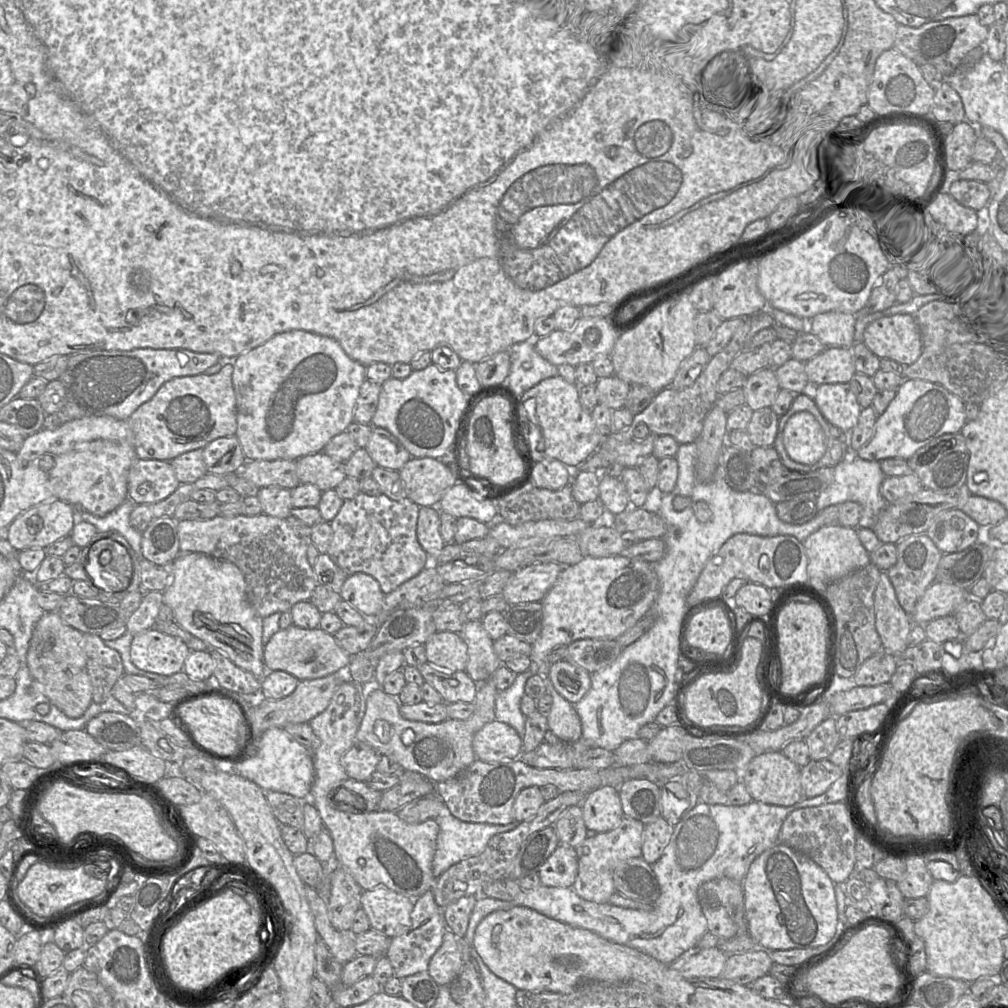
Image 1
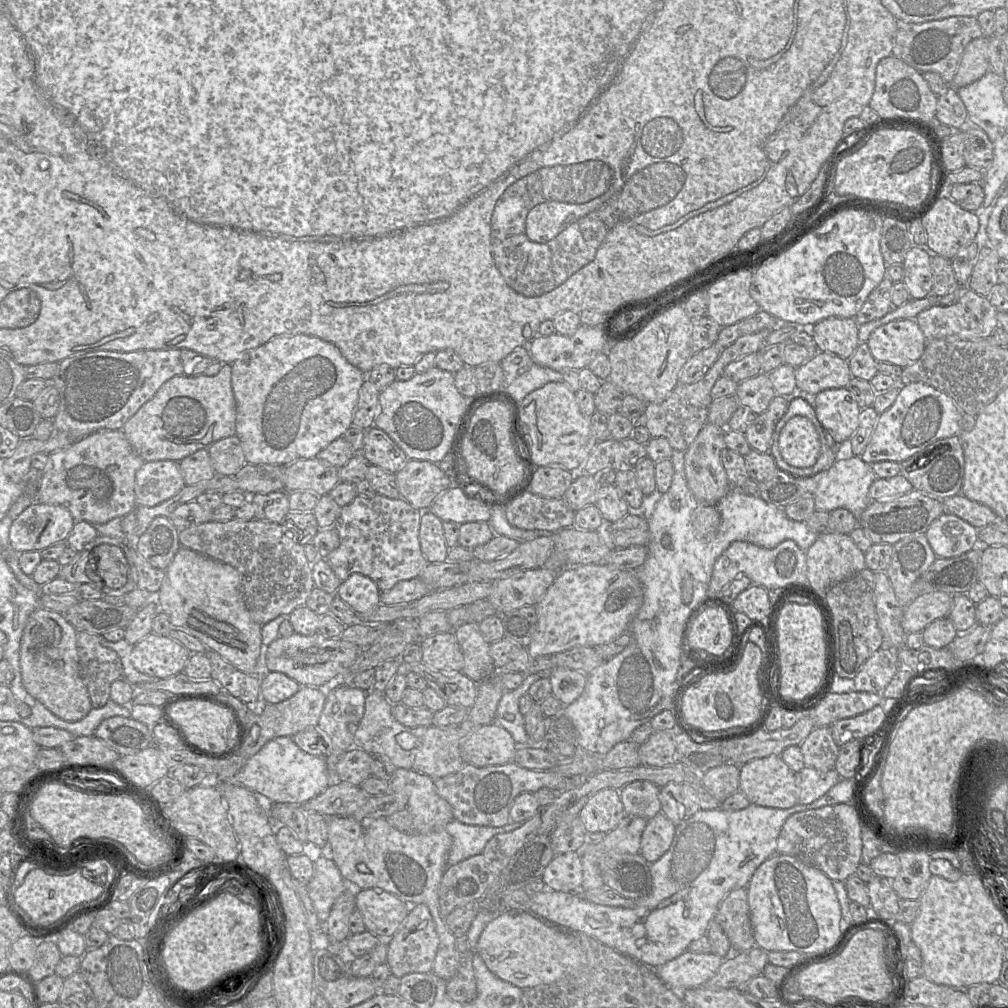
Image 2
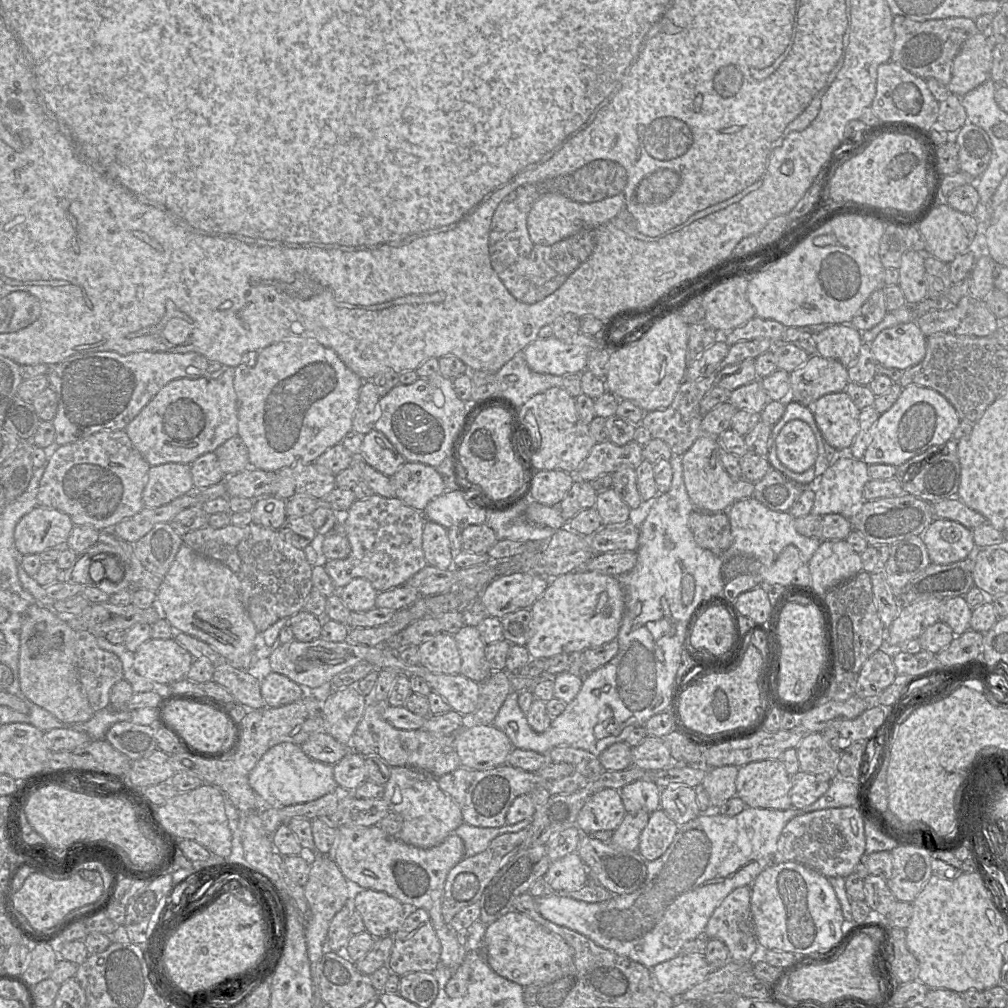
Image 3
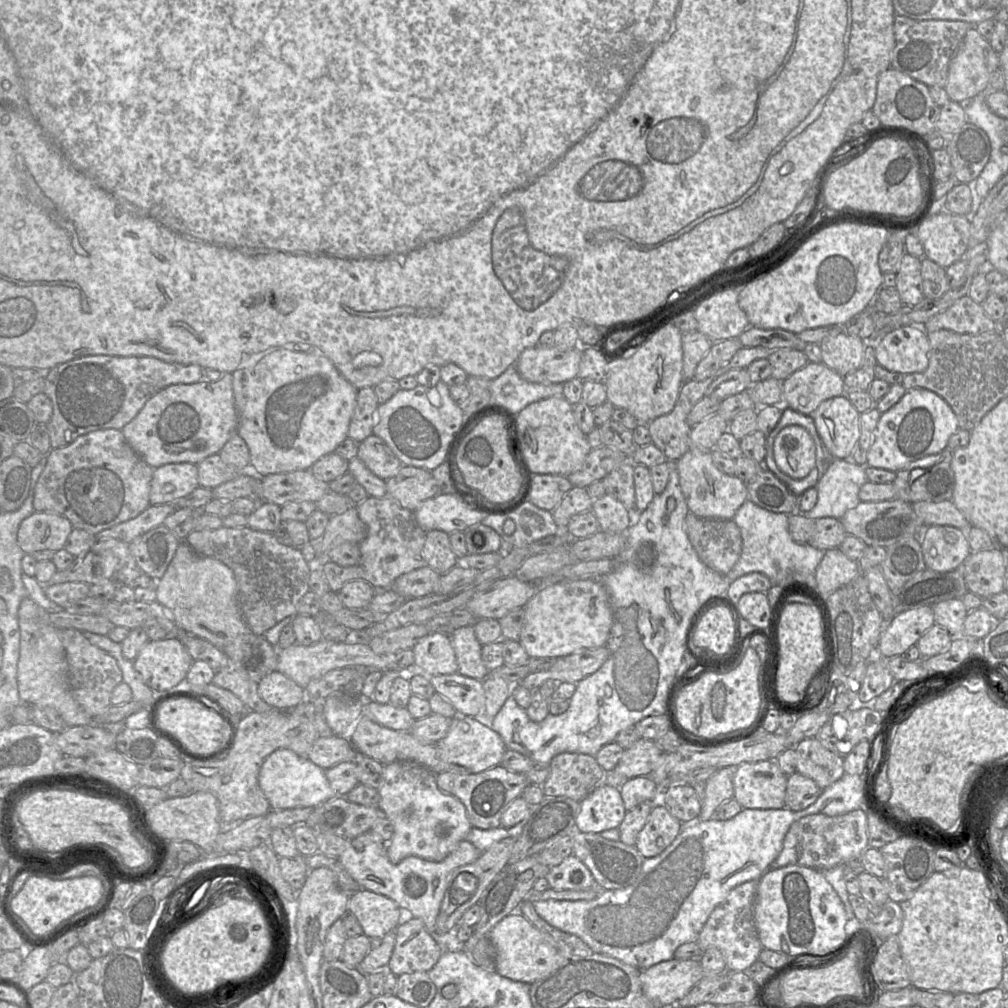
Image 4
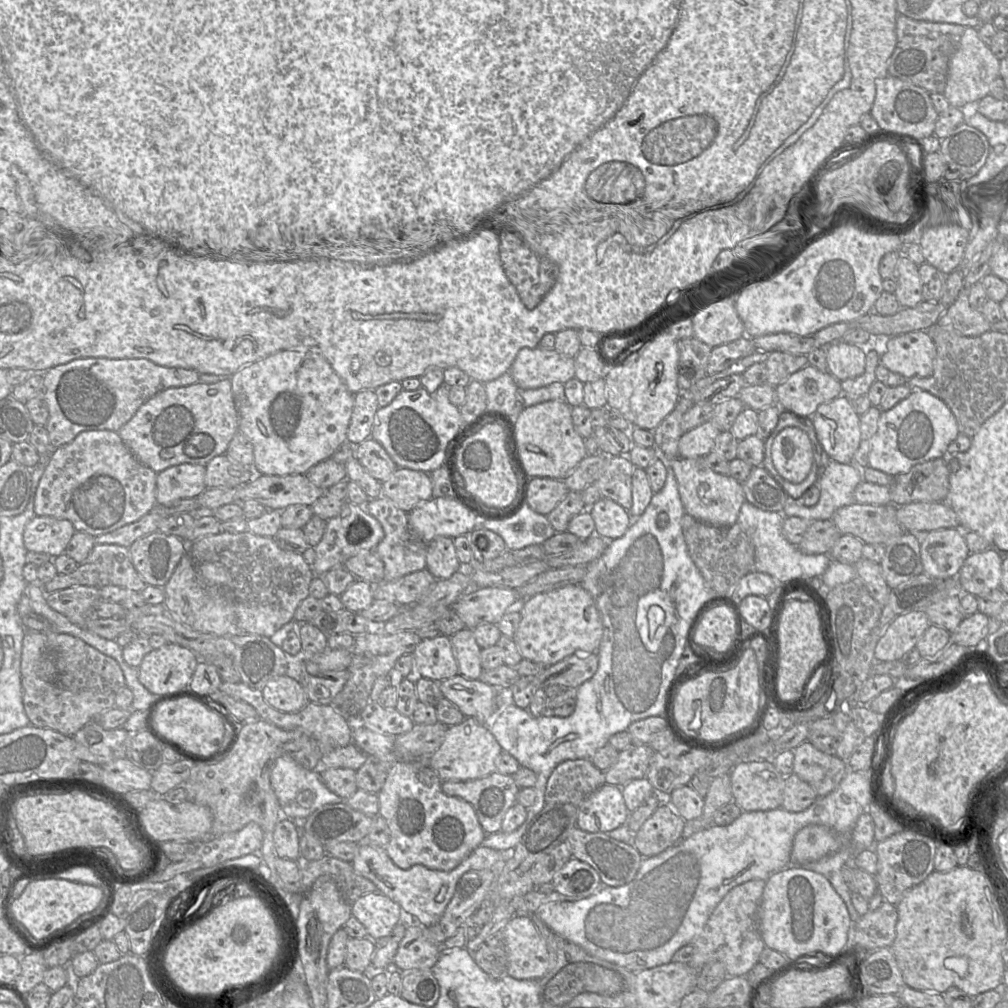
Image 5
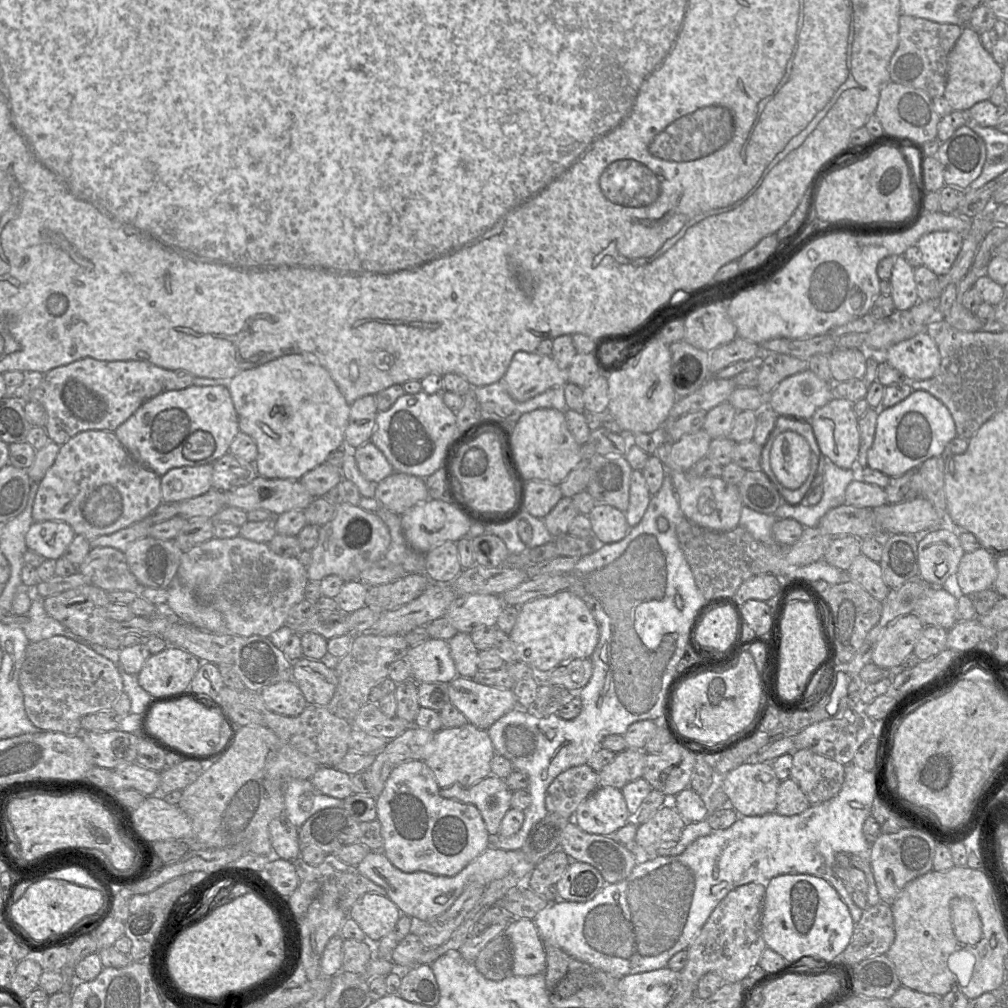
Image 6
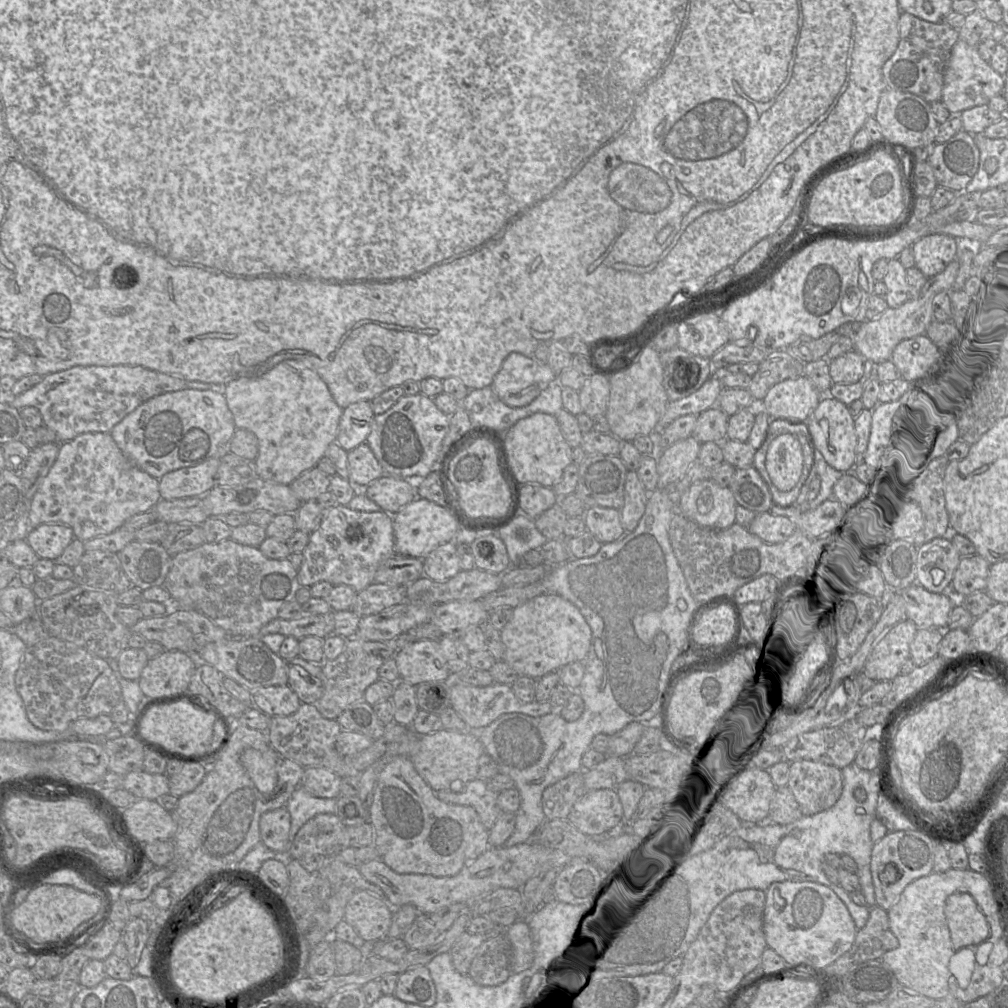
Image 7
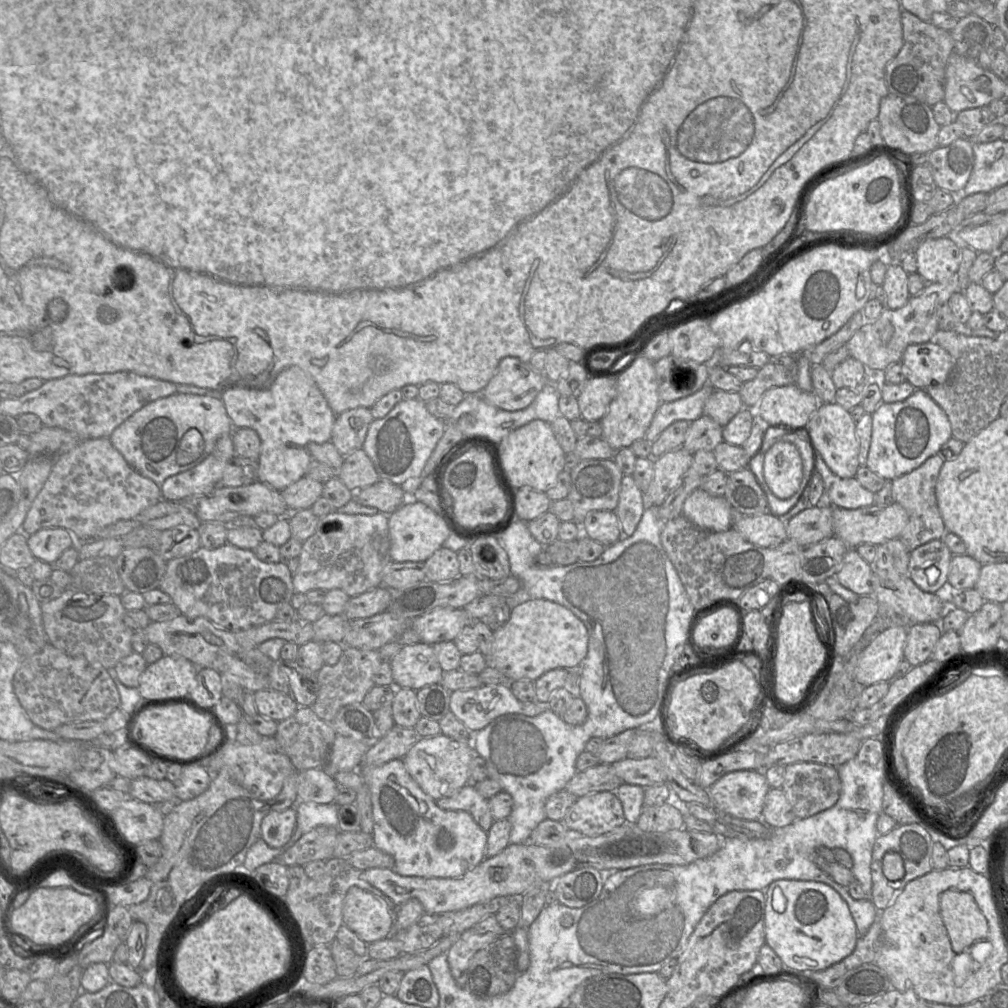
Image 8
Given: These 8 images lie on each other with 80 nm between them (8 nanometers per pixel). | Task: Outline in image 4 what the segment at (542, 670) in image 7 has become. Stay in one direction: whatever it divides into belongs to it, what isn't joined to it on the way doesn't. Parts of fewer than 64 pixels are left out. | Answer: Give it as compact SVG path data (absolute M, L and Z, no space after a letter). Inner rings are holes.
M600 579L562 581L541 587L523 609L525 617L519 642L530 658L561 658L581 649L606 646L612 627L612 613L606 587Z

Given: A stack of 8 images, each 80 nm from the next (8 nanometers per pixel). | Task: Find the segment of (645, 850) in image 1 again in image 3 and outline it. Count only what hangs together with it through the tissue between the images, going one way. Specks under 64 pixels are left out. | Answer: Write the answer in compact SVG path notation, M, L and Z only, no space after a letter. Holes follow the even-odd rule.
M661 809L650 813L649 820L640 835L639 854L647 861L661 857L678 831L678 825Z

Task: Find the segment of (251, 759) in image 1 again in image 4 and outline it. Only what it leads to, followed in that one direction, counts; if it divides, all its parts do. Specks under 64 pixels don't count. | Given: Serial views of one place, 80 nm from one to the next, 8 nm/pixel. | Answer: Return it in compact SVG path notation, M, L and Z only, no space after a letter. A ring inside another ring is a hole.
M277 749L263 762L258 783L269 801L271 810L284 810L299 807L317 807L338 794L326 777L326 770L308 758L301 757L289 749Z

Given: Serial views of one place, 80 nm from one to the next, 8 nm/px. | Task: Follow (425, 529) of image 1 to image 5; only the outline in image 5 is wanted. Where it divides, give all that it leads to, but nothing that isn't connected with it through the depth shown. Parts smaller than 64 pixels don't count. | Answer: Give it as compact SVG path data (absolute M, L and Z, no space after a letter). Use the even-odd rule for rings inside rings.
M437 536L427 544L426 569L436 580L448 579L462 567L452 538Z

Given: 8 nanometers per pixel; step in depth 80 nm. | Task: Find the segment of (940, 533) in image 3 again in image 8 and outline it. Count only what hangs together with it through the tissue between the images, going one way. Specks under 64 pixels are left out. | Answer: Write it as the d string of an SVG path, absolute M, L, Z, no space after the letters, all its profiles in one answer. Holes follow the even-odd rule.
M941 539L925 543L910 552L909 577L921 590L945 596L952 556Z

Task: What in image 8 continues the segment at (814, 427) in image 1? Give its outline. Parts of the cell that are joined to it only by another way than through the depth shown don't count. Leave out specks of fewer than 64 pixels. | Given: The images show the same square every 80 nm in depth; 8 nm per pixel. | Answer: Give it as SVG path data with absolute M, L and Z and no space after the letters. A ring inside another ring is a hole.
M791 442L774 443L765 453L763 473L768 488L777 498L792 497L803 477L800 452Z

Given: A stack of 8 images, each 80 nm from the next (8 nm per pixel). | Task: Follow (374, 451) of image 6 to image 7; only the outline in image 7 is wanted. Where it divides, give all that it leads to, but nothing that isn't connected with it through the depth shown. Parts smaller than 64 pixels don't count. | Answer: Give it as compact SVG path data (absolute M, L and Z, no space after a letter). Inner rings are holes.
M362 443L348 452L349 477L348 480L353 485L356 494L364 494L366 488L371 482L384 475L383 469L376 459L374 453L367 443Z

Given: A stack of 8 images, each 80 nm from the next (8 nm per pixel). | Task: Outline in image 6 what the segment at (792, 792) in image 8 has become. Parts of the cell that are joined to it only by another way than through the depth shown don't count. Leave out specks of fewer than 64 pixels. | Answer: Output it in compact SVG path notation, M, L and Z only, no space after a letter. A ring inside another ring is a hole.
M808 749L792 752L792 778L810 805L820 804L836 796L844 782L845 766Z

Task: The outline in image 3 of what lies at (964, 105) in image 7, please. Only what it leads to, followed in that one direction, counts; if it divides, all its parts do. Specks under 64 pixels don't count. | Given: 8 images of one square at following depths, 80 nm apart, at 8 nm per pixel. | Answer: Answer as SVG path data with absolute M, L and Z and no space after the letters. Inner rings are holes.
M982 33L969 37L953 60L949 91L964 96L991 79L992 41Z

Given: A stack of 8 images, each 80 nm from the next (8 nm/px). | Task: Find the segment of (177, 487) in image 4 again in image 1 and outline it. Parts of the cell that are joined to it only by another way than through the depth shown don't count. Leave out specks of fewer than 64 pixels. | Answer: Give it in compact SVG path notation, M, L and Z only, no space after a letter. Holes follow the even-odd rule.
M137 458L128 473L128 498L135 505L164 500L180 485L170 461Z

